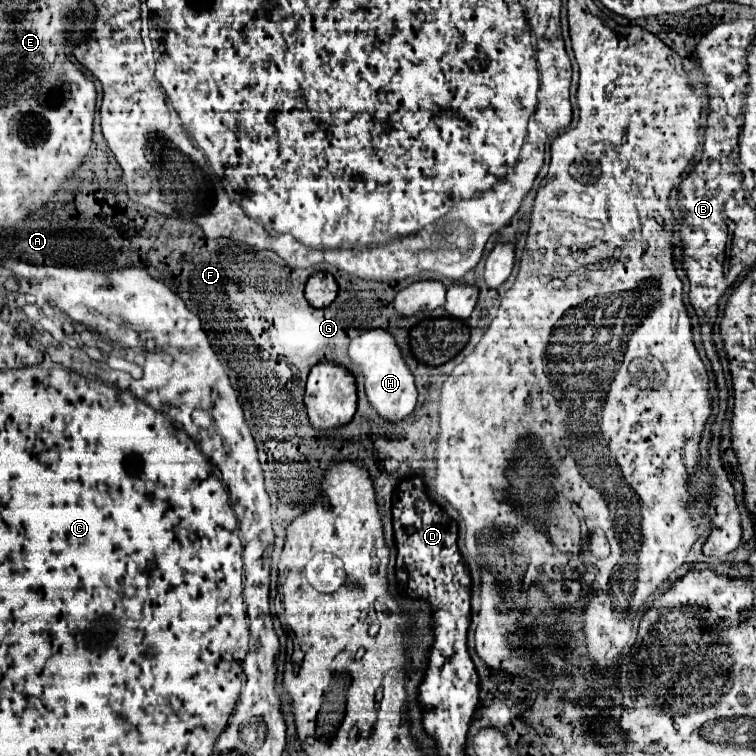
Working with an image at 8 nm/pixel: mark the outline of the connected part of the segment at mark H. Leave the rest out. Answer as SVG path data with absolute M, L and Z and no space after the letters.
M384 328L366 330L358 338L352 340L348 354L350 354L352 362L358 364L364 372L366 396L368 396L370 404L376 408L376 412L380 412L380 416L384 416L392 422L404 420L404 416L408 416L414 410L418 394L416 394L416 386L414 386L414 376L412 376L410 368L406 366L400 346L394 340L394 336Z

